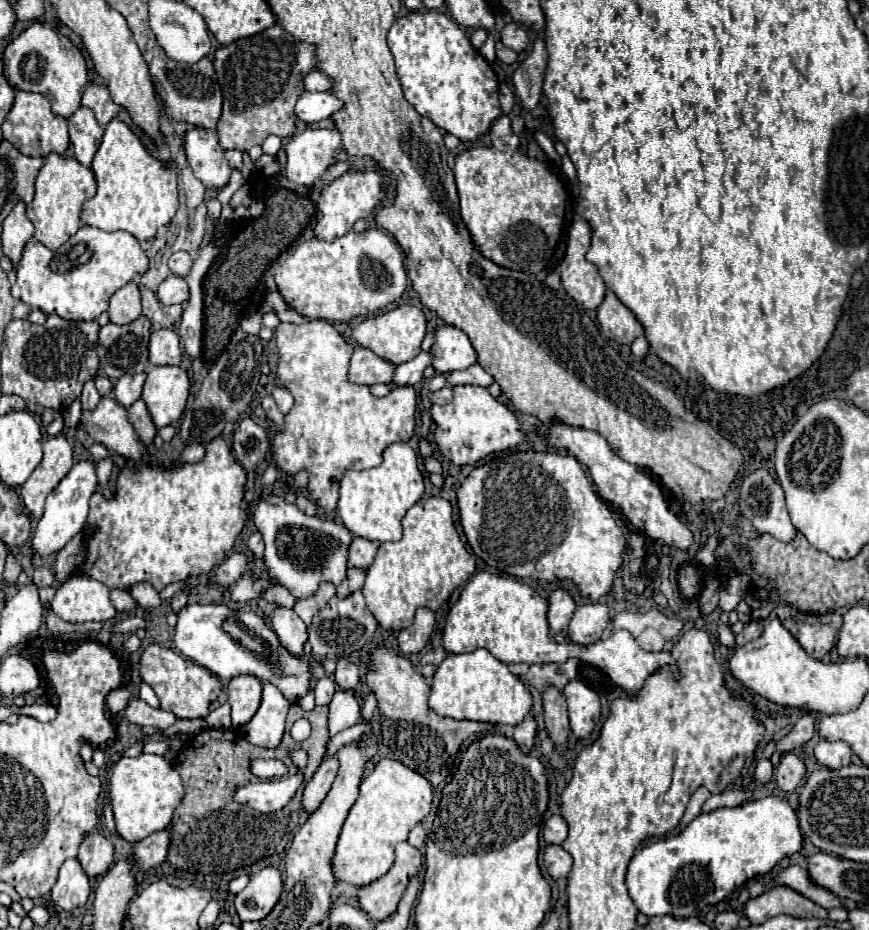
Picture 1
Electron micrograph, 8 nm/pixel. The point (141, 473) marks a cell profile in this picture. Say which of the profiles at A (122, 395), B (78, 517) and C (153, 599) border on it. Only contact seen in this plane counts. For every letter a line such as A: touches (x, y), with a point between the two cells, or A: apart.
A: touches (119, 403)
B: touches (89, 507)
C: touches (144, 582)

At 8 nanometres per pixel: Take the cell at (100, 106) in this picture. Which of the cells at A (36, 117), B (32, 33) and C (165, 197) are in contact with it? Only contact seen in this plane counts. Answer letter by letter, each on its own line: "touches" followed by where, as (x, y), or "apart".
A: apart
B: touches (82, 93)
C: touches (109, 121)

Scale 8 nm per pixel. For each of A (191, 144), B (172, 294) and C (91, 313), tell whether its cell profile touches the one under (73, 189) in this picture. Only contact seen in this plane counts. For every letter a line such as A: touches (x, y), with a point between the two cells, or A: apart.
A: apart
B: apart
C: touches (57, 247)

